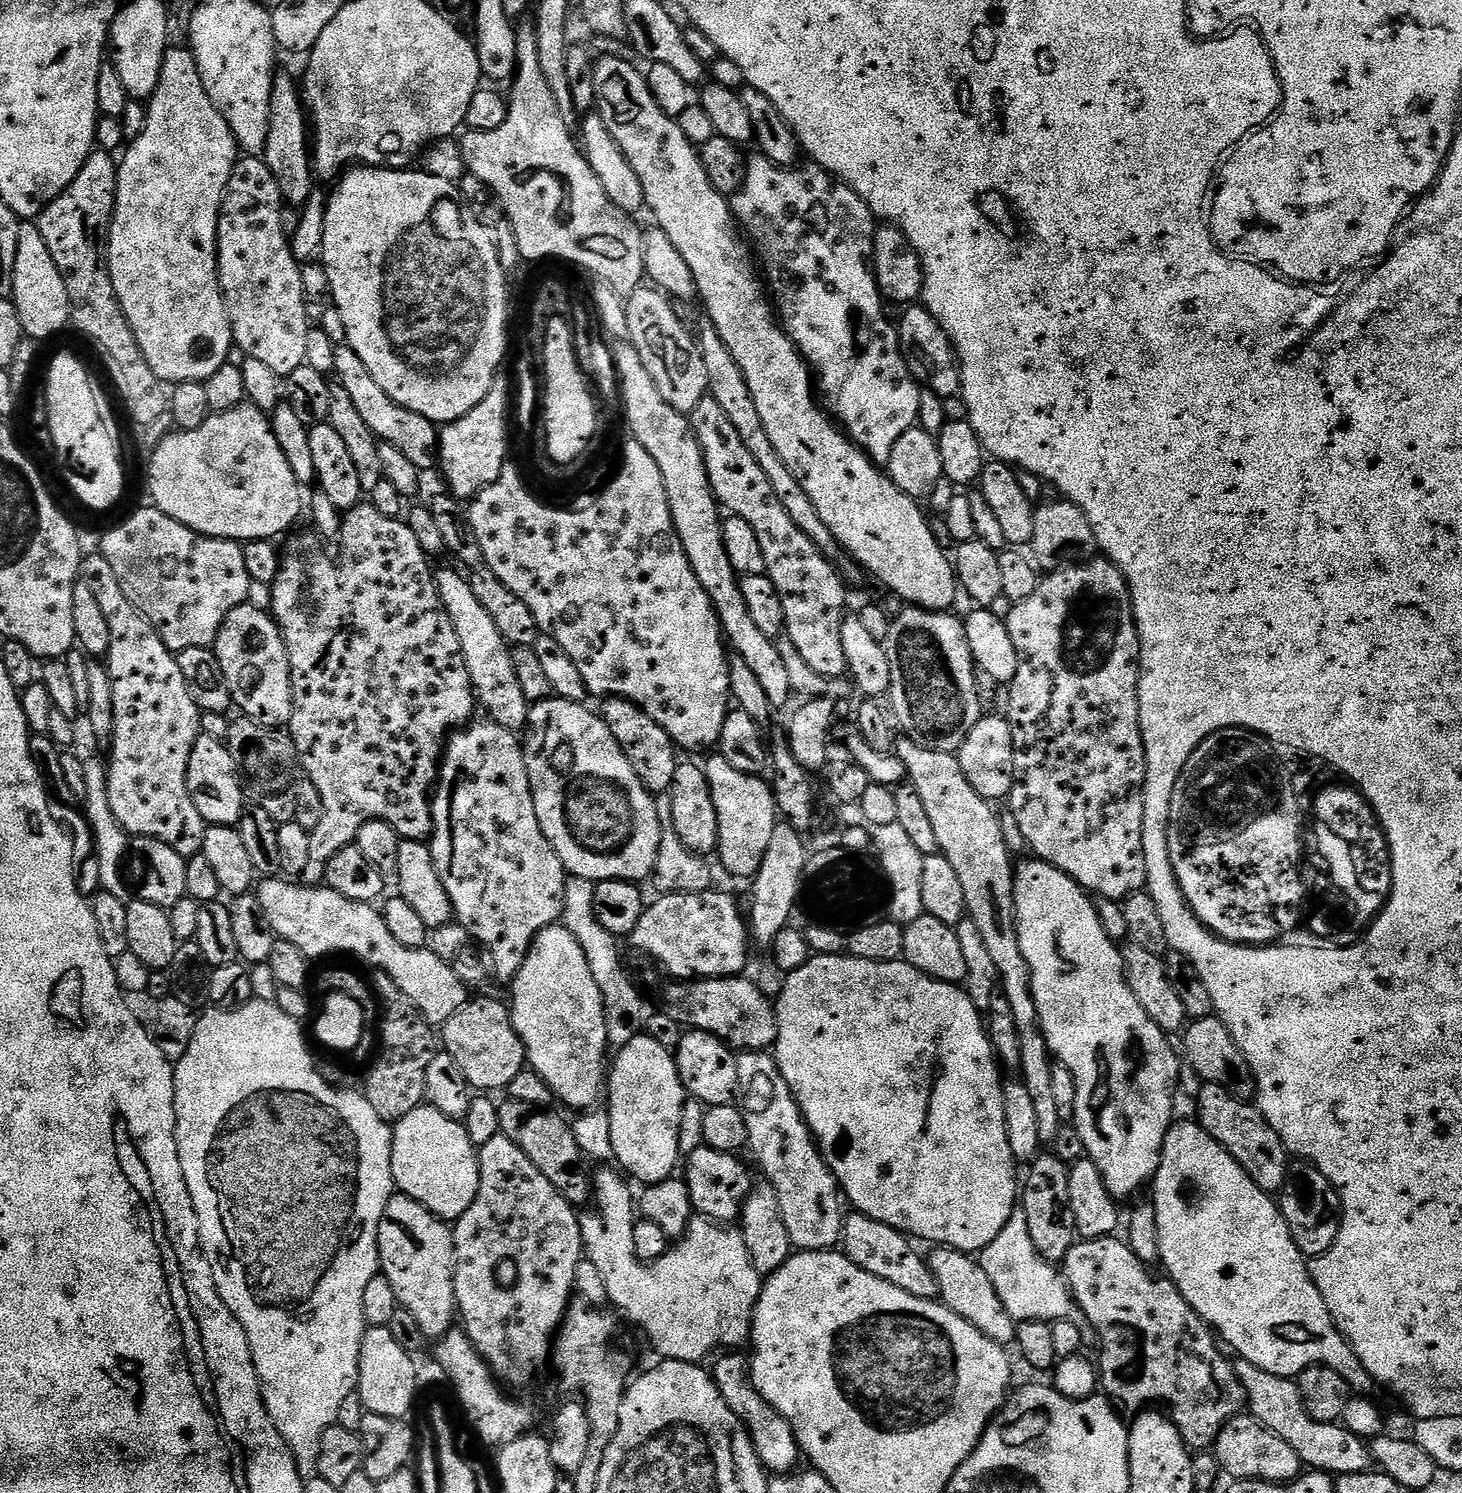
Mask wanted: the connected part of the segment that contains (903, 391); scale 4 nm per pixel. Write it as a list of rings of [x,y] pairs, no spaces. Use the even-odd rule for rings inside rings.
[[[762,154],[755,155],[747,157],[746,178],[739,190],[730,197],[732,215],[735,216],[737,225],[746,233],[747,239],[754,245],[754,252],[762,265],[762,272],[766,277],[766,284],[770,289],[770,296],[774,301],[778,319],[788,337],[795,342],[797,350],[804,358],[804,363],[808,365],[815,383],[818,385],[818,392],[822,400],[822,395],[824,395],[825,401],[823,400],[823,403],[826,405],[827,411],[835,417],[839,427],[843,429],[848,439],[868,453],[868,457],[871,458],[873,464],[887,466],[890,462],[890,454],[894,454],[894,445],[898,443],[898,438],[902,438],[902,434],[906,434],[906,430],[917,427],[918,406],[920,405],[922,388],[916,377],[913,376],[912,371],[908,369],[904,351],[900,349],[900,333],[897,325],[893,321],[891,324],[888,321],[887,314],[884,313],[886,301],[880,294],[880,286],[876,281],[876,271],[872,268],[872,251],[874,250],[878,221],[873,216],[870,206],[854,189],[848,187],[847,184],[840,183],[836,177],[825,172],[823,168],[819,166],[811,166],[812,168],[800,168],[801,166],[779,168],[770,158],[766,158]]]

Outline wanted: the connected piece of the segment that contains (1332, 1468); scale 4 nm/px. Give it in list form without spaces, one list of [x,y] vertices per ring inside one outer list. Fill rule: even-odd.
[[[1237,1359],[1235,1366],[1238,1378],[1244,1387],[1244,1399],[1251,1415],[1265,1424],[1271,1432],[1278,1434],[1278,1438],[1290,1442],[1290,1446],[1294,1446],[1298,1454],[1301,1465],[1336,1476],[1358,1474],[1373,1467],[1371,1447],[1359,1436],[1339,1423],[1323,1424],[1310,1418],[1302,1402],[1299,1383],[1295,1379],[1270,1374],[1254,1366],[1254,1362],[1246,1362],[1242,1359]]]

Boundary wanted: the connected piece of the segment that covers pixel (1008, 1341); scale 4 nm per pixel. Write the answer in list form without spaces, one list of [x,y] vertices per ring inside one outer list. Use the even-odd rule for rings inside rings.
[[[936,1246],[931,1249],[932,1256],[927,1257],[928,1265],[940,1287],[939,1299],[951,1312],[958,1314],[970,1326],[974,1326],[986,1338],[1005,1346],[1011,1345],[1016,1339],[1017,1321],[1002,1304],[998,1290],[994,1290],[994,1282],[986,1278],[986,1270],[982,1270],[979,1259],[973,1258],[967,1252],[960,1252],[956,1248]]]

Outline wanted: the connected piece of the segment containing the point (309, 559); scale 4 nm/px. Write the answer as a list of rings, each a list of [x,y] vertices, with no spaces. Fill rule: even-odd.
[[[361,502],[356,504],[353,508],[347,509],[343,513],[343,520],[341,522],[340,535],[338,537],[338,544],[340,544],[340,568],[335,568],[330,561],[324,557],[324,552],[320,549],[321,541],[315,535],[311,536],[296,536],[292,534],[287,537],[288,553],[284,552],[280,561],[280,569],[277,572],[277,578],[270,585],[272,591],[272,608],[270,607],[270,615],[276,624],[280,627],[280,632],[284,636],[284,645],[288,651],[288,661],[290,662],[290,674],[292,675],[292,716],[288,719],[286,730],[292,735],[294,746],[298,750],[298,758],[300,759],[300,767],[303,775],[314,786],[318,786],[318,795],[322,798],[322,819],[318,821],[318,826],[314,826],[314,830],[310,832],[310,859],[308,859],[306,870],[302,877],[303,883],[309,886],[316,886],[323,881],[324,868],[330,862],[330,858],[334,858],[334,854],[338,854],[338,850],[343,848],[351,848],[356,843],[356,835],[358,830],[362,830],[362,826],[366,826],[366,822],[371,820],[385,820],[390,826],[396,828],[401,838],[406,840],[422,840],[427,841],[432,835],[432,794],[436,787],[436,782],[440,778],[440,762],[444,759],[444,749],[448,743],[448,737],[453,732],[465,727],[473,719],[472,716],[478,712],[478,701],[476,699],[476,692],[472,689],[470,682],[470,670],[466,670],[466,658],[462,654],[462,642],[458,642],[458,630],[454,630],[454,622],[450,622],[450,614],[446,614],[444,603],[440,597],[440,592],[436,589],[436,577],[434,575],[434,568],[431,568],[430,557],[423,552],[421,546],[418,544],[418,539],[414,536],[414,530],[403,519],[395,516],[387,516],[382,514],[382,510],[378,510],[370,502]]]

